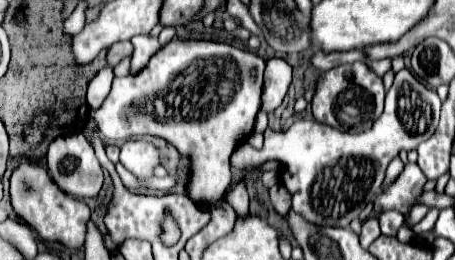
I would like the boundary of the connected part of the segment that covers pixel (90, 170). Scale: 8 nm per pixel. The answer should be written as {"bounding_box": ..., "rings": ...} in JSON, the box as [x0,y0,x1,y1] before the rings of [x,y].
{"bounding_box":[47,133,103,199],"rings":[[[81,133],[61,135],[55,141],[51,141],[47,151],[47,169],[53,181],[59,185],[59,189],[63,189],[67,195],[73,195],[77,199],[87,199],[87,197],[97,197],[97,193],[101,191],[103,185],[101,165],[93,153],[93,147]]]}

